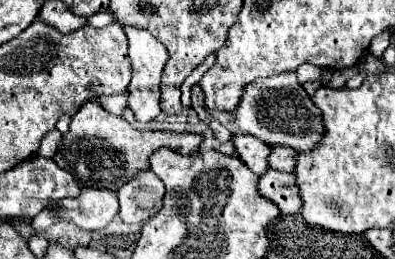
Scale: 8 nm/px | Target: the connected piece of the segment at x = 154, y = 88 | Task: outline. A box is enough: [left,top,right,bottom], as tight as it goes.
[124,27,166,121]

